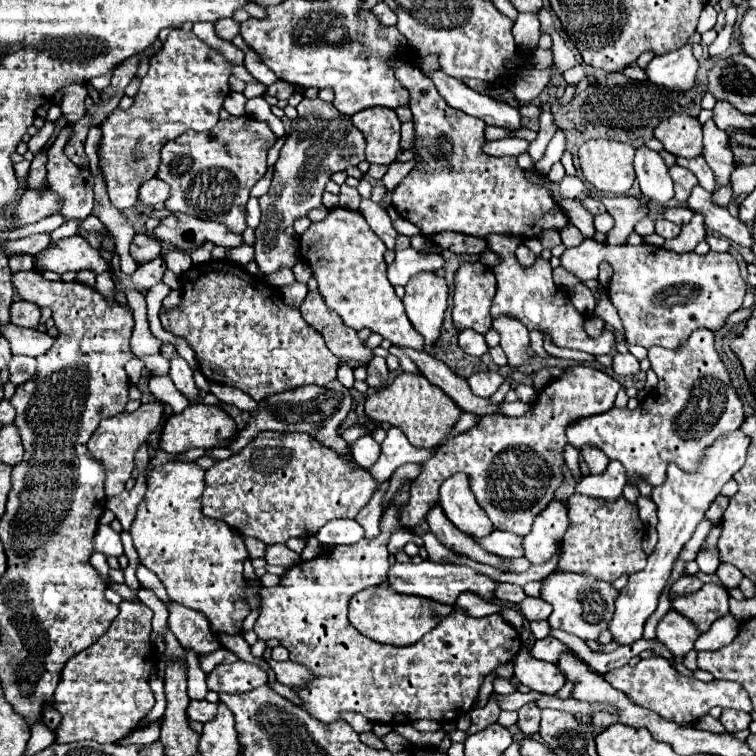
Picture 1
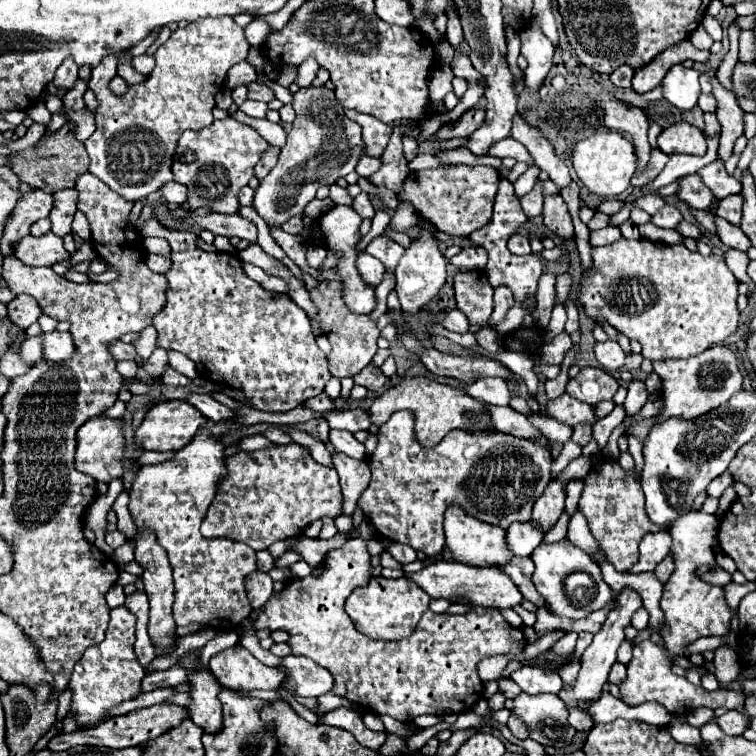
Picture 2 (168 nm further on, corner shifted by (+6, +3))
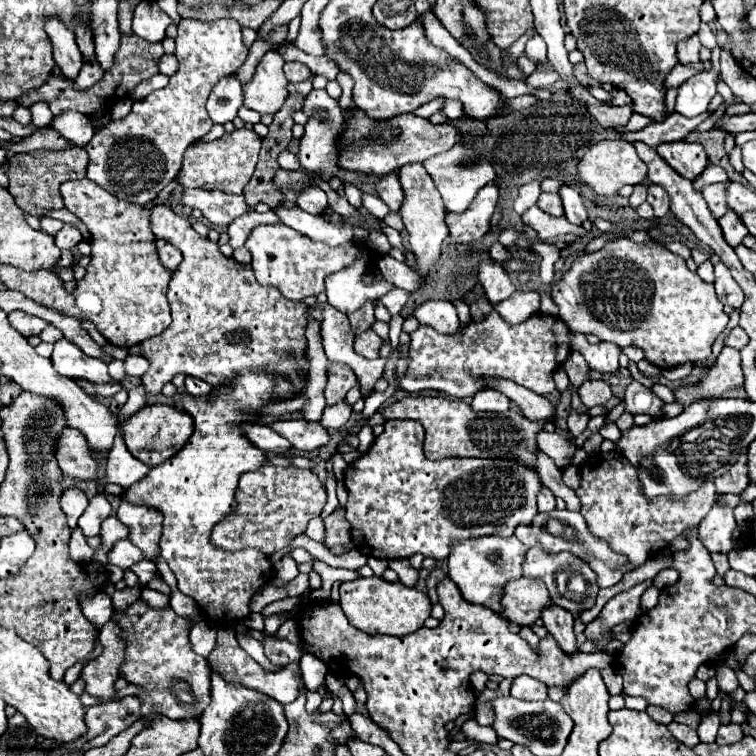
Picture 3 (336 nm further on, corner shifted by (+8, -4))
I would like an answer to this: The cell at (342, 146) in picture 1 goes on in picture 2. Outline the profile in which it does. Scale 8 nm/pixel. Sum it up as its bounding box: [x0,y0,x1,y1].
[254,87,362,225]

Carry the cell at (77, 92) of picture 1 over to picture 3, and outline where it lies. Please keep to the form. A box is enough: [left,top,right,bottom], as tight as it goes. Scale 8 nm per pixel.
[46,20,82,80]

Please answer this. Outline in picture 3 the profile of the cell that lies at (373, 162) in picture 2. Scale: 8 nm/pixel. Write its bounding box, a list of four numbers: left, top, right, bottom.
[340,110,462,176]

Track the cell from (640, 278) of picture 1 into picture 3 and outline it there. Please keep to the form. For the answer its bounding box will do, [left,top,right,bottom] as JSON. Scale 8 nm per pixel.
[552,240,728,368]

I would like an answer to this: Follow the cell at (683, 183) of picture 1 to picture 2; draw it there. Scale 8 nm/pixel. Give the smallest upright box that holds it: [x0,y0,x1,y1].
[678,173,716,209]

